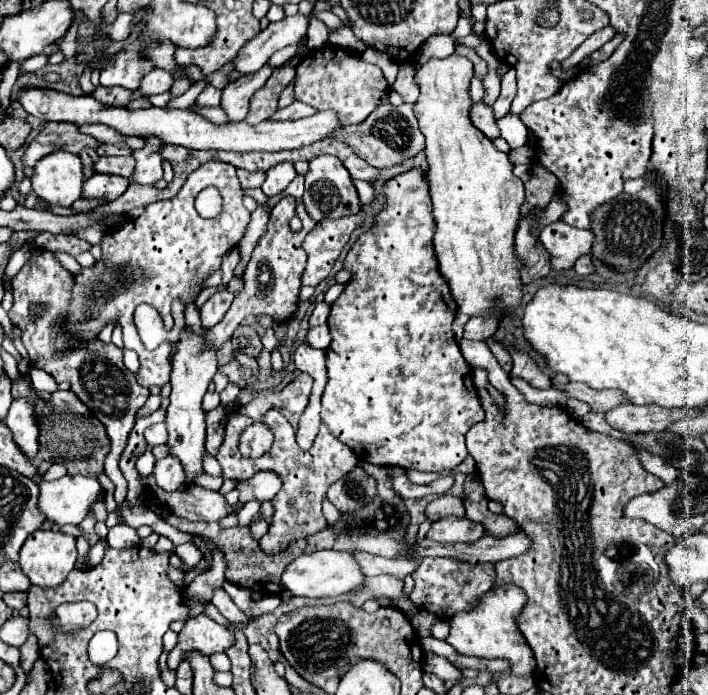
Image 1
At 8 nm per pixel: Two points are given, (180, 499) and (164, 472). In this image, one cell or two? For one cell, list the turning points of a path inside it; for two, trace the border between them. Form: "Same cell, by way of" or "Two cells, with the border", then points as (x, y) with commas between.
Two cells, with the border (152, 475), (155, 477), (157, 486), (165, 490), (165, 492), (171, 493), (175, 490), (182, 489), (183, 486)

